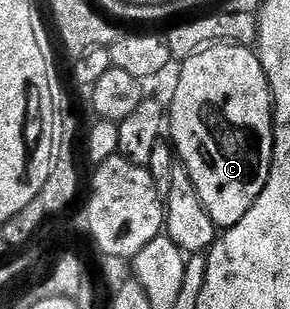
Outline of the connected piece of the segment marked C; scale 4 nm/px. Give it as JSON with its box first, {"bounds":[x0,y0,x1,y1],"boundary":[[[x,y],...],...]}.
{"bounds":[168,43,274,229],"boundary":[[[215,43],[212,47],[205,47],[203,51],[198,51],[192,57],[181,60],[180,67],[182,67],[182,72],[179,73],[178,84],[174,87],[174,100],[168,103],[168,139],[180,160],[181,166],[185,167],[188,177],[192,177],[192,185],[196,185],[196,193],[200,193],[200,201],[204,201],[204,209],[208,209],[208,217],[212,217],[212,221],[219,229],[225,229],[236,225],[236,221],[240,221],[240,217],[244,217],[244,213],[248,213],[248,209],[252,209],[252,205],[256,205],[256,197],[260,197],[260,193],[264,193],[264,185],[270,176],[270,166],[274,156],[274,102],[268,85],[268,77],[264,77],[264,65],[260,65],[257,50],[249,47],[238,47],[235,43]]]}

